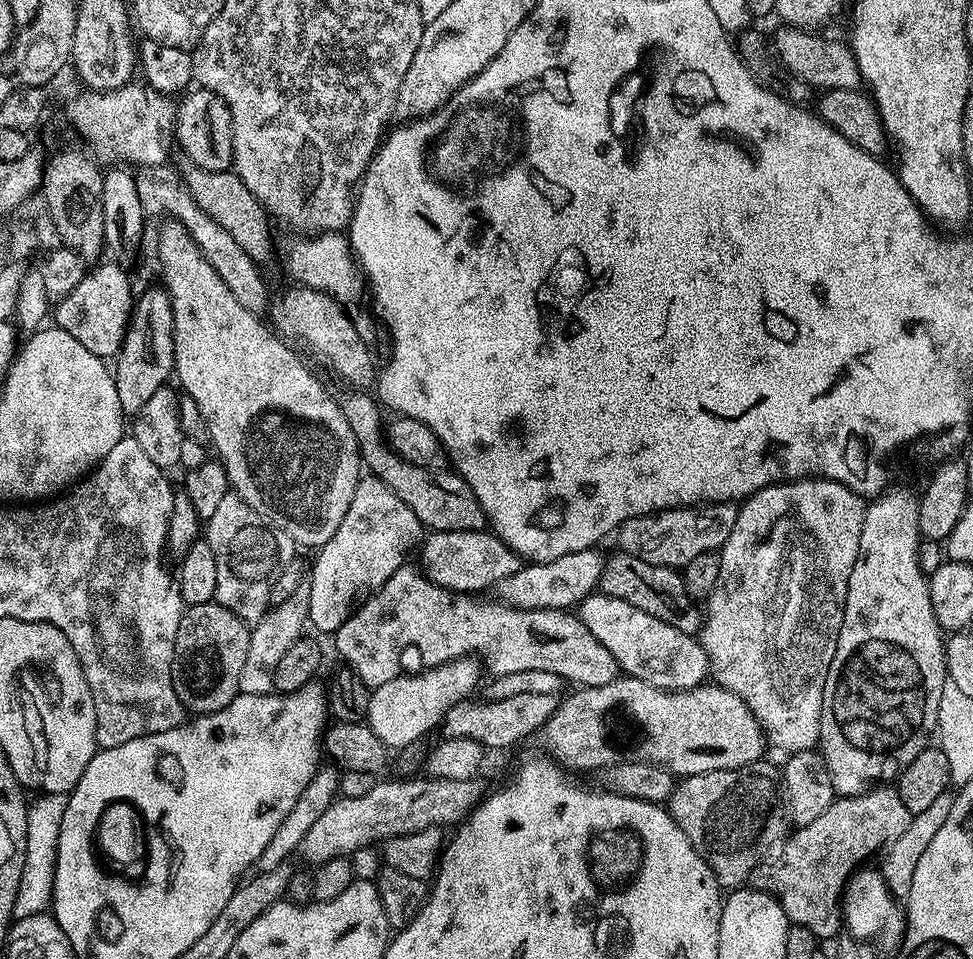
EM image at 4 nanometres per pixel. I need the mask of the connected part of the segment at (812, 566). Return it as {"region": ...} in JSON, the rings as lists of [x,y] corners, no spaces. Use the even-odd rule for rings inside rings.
{"region":[[[792,478],[787,482],[771,484],[747,497],[739,505],[738,522],[734,522],[734,530],[730,530],[730,538],[720,549],[720,581],[716,589],[706,600],[706,623],[699,633],[698,639],[704,645],[709,665],[714,669],[714,680],[719,687],[738,694],[750,706],[764,730],[767,743],[772,744],[783,754],[806,752],[817,747],[820,739],[820,715],[822,714],[822,698],[826,678],[830,670],[830,662],[834,662],[834,654],[838,646],[838,634],[844,617],[846,590],[850,582],[850,570],[858,558],[860,539],[862,538],[862,522],[866,511],[865,497],[854,489],[827,478]]]}

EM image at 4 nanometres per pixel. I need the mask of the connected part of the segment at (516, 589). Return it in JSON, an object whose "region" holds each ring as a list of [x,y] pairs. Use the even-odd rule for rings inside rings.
{"region":[[[599,547],[587,548],[570,554],[562,554],[562,558],[532,562],[527,566],[522,566],[514,575],[500,583],[499,599],[513,608],[575,609],[580,601],[600,587],[600,579],[606,565],[606,557],[604,558],[600,551]]]}

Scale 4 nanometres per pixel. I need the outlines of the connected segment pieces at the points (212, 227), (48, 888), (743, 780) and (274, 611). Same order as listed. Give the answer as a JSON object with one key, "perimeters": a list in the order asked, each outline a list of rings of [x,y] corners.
{"perimeters":[[[[160,164],[158,167],[142,166],[135,173],[138,198],[142,202],[145,215],[160,216],[166,214],[176,218],[181,227],[184,227],[196,244],[196,248],[203,254],[210,266],[218,272],[226,286],[233,290],[248,290],[248,274],[259,276],[262,274],[257,261],[246,253],[246,250],[234,241],[222,226],[210,218],[200,206],[198,206],[187,184],[183,181],[180,170],[172,168],[170,164]]],[[[63,792],[40,794],[29,803],[26,814],[26,854],[22,866],[22,878],[18,882],[18,894],[14,898],[12,915],[17,921],[27,921],[27,916],[35,912],[49,911],[52,902],[52,887],[56,873],[56,851],[58,850],[58,830],[62,814],[66,810],[67,795]]],[[[718,770],[701,776],[685,776],[666,804],[724,890],[747,885],[752,871],[772,851],[773,855],[783,848],[790,835],[790,813],[778,791],[777,781],[775,784],[770,777],[752,771],[756,770]]],[[[301,582],[298,590],[290,594],[281,604],[269,607],[268,612],[250,631],[250,650],[246,650],[246,663],[242,665],[242,674],[238,674],[239,695],[269,695],[274,689],[274,670],[278,670],[278,661],[286,655],[286,650],[294,646],[305,635],[308,624],[308,603],[310,586]]]]}

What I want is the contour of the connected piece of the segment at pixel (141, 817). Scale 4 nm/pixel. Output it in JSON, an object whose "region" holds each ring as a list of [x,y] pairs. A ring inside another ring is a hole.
{"region":[[[123,797],[106,802],[105,809],[101,809],[88,831],[88,858],[95,869],[96,879],[100,880],[106,874],[142,874],[145,878],[155,877],[158,871],[157,843],[158,834],[147,813],[143,813],[138,806],[128,804]]]}

